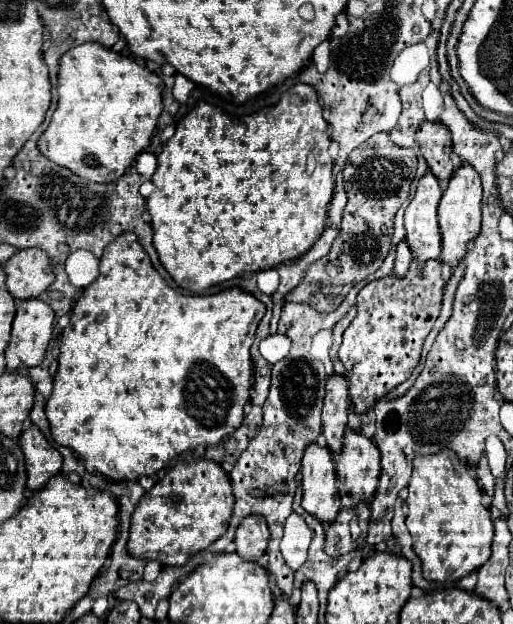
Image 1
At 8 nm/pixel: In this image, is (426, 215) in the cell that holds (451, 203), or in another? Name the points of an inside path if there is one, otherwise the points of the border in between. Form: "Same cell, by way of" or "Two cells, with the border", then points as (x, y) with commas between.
Two cells, with the border (438, 259), (439, 255), (442, 253), (442, 235), (440, 232), (440, 225), (438, 224), (437, 219), (437, 209), (442, 197), (443, 186)

